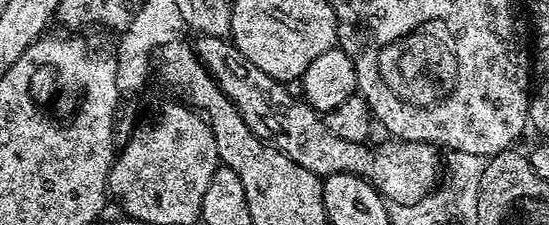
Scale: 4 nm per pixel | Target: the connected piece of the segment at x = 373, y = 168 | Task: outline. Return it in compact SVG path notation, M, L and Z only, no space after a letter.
M198 36L195 41L192 44L194 53L201 58L203 66L212 74L220 90L224 90L227 98L234 103L236 110L240 110L240 118L244 118L248 130L288 154L288 158L292 158L296 166L304 166L304 170L312 170L312 174L323 178L341 172L364 178L376 191L382 193L390 204L415 204L439 187L438 175L444 172L444 160L442 164L441 158L438 157L439 149L435 145L393 138L386 138L383 144L378 144L375 148L369 148L369 143L366 142L344 142L344 138L336 138L328 131L325 119L312 105L306 103L305 99L288 94L283 81L273 80L268 74L264 74L264 70L260 70L260 66L248 62L248 58L244 58L244 54L240 54L240 50L229 39L220 36Z

